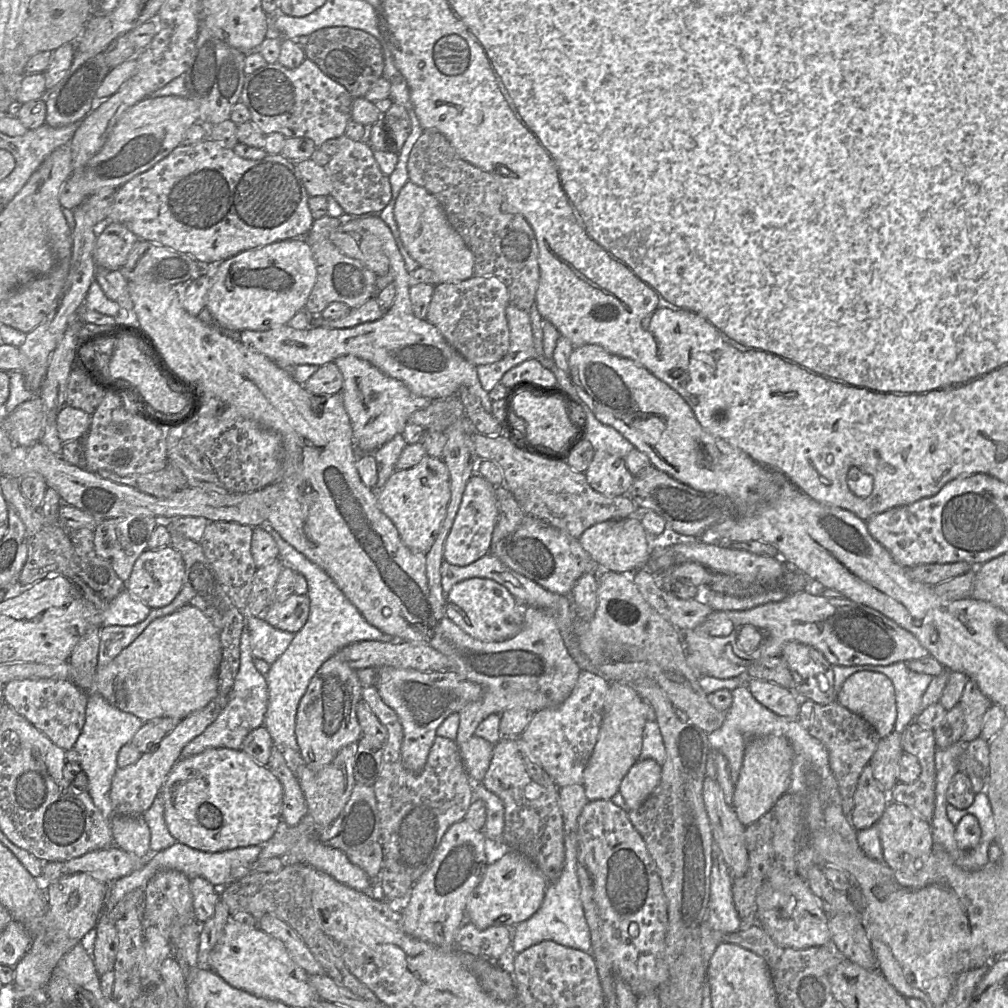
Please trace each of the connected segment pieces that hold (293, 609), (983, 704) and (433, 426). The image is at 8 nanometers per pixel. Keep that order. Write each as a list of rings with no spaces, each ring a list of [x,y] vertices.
[[[294,593],[284,601],[271,603],[262,617],[274,628],[296,634],[306,623],[309,611],[308,595]]]
[[[969,679],[960,702],[964,714],[964,728],[961,742],[970,743],[981,736],[985,713],[992,702],[980,691],[973,679]]]
[[[458,395],[432,400],[426,408],[412,413],[408,423],[421,425],[425,430],[444,432],[459,417],[465,416],[465,408]]]

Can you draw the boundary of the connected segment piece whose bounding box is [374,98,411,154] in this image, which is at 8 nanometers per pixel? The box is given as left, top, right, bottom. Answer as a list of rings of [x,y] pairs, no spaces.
[[[390,98],[376,101],[374,104],[383,114],[385,126],[394,141],[398,154],[411,132],[409,114],[403,106],[393,103]]]

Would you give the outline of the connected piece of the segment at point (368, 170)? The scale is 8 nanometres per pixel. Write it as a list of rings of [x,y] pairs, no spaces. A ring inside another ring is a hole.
[[[345,134],[338,139],[338,151],[331,156],[326,166],[332,183],[331,194],[345,213],[353,216],[379,214],[391,200],[391,185],[388,176],[381,172],[373,149],[368,143],[354,141]]]

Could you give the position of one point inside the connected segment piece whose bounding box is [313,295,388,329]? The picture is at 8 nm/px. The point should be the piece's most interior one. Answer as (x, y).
(371, 310)

